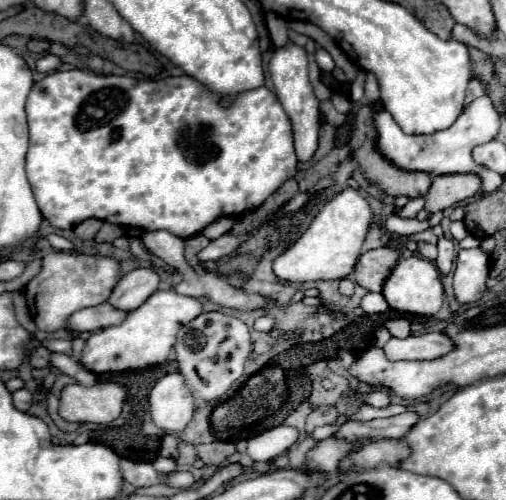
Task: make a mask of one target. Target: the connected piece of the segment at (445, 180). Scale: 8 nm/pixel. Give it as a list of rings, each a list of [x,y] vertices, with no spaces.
[[[439,175],[433,179],[429,193],[425,195],[425,211],[437,213],[465,201],[481,191],[481,179],[477,175]]]

